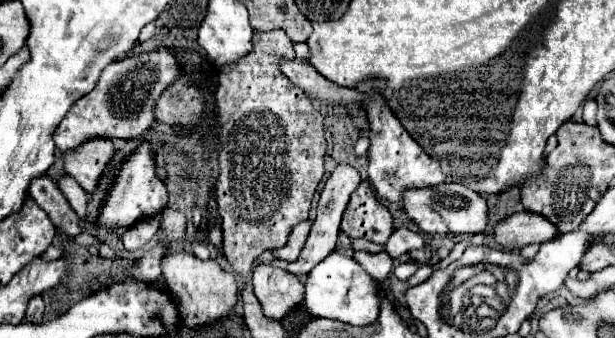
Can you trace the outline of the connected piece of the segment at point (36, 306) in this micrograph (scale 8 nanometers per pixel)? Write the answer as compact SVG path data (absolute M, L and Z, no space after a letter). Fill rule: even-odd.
M34 296L28 304L28 310L26 310L26 322L42 322L44 318L44 302L42 302L42 296Z

